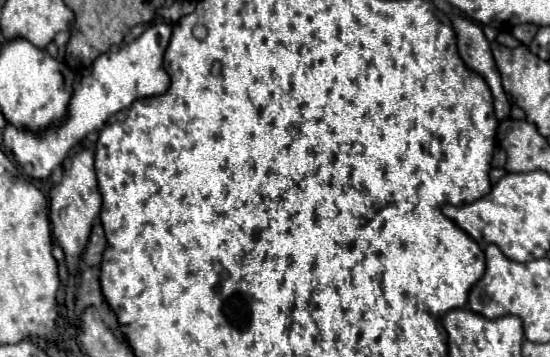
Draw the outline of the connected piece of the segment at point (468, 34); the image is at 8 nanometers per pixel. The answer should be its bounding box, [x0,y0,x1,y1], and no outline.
[450,17,510,119]

